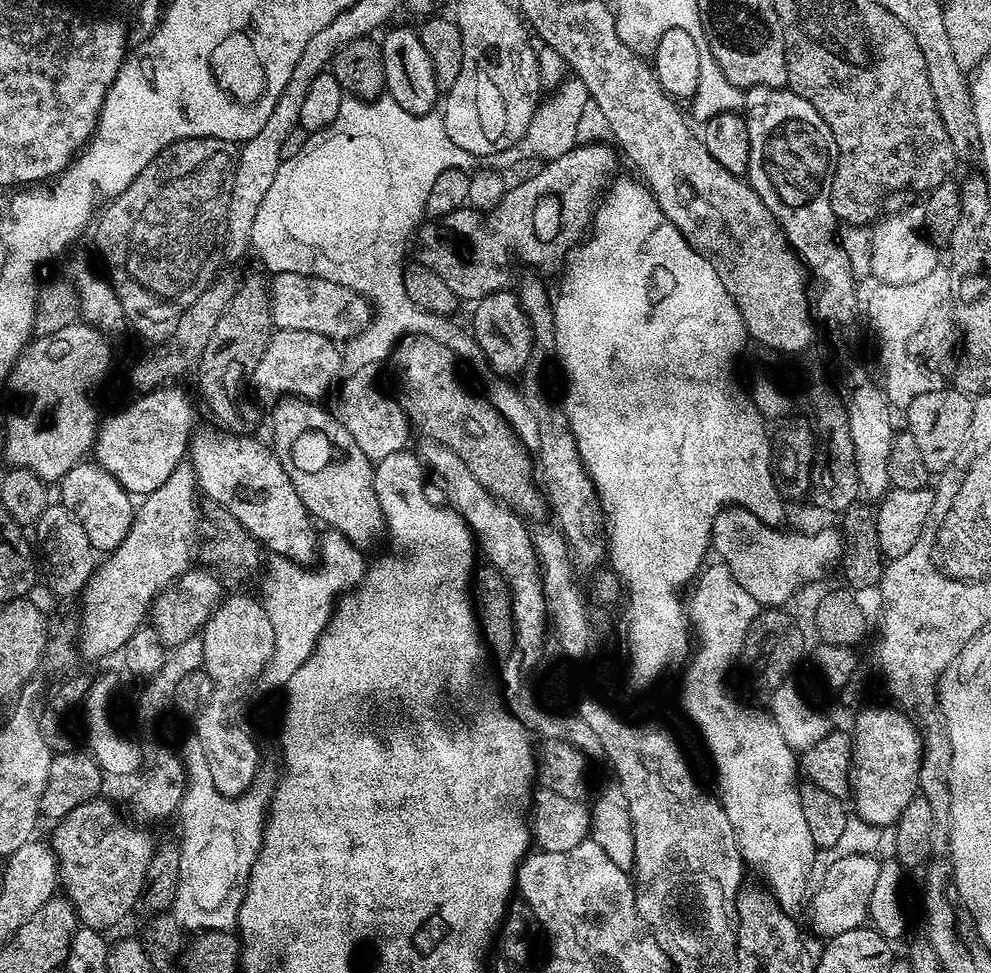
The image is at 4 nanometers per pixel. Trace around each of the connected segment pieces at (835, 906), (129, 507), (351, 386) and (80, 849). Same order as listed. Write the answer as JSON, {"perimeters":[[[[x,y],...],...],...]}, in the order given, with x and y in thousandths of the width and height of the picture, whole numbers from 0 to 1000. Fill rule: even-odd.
{"perimeters":[[[[859,877],[857,880],[845,879],[845,884],[831,896],[831,905],[819,925],[819,954],[830,964],[839,964],[846,960],[854,960],[854,956],[871,954],[877,949],[879,920],[885,910],[889,885],[883,879],[868,879]]],[[[82,475],[71,479],[59,495],[60,513],[77,530],[98,568],[108,569],[125,556],[137,530],[134,511],[102,477]]],[[[361,379],[360,382],[344,397],[341,427],[343,433],[349,438],[349,442],[353,442],[353,446],[357,446],[357,454],[361,454],[361,458],[365,458],[365,467],[369,467],[372,473],[382,475],[391,471],[391,469],[397,469],[399,465],[409,464],[410,457],[408,457],[408,455],[412,452],[413,429],[410,427],[409,420],[401,408],[399,411],[398,408],[391,407],[391,405],[379,396],[379,386],[373,379]]],[[[106,820],[89,822],[71,832],[55,848],[50,871],[59,881],[63,917],[77,934],[86,954],[109,956],[142,924],[147,894],[155,875],[155,862],[145,851],[128,847]]]]}

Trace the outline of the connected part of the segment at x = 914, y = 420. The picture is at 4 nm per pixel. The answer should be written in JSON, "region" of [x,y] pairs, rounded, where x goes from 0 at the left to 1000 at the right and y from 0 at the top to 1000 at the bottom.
{"region":[[[956,397],[928,405],[915,417],[914,443],[922,446],[922,454],[926,454],[926,462],[930,462],[930,475],[934,475],[936,482],[960,482],[973,465],[973,455],[977,453],[979,446],[982,414],[982,408],[978,404]]]}

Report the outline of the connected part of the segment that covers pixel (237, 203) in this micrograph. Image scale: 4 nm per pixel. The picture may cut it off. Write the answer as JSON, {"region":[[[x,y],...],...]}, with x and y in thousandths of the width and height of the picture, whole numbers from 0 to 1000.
{"region":[[[324,42],[309,43],[309,51],[305,51],[305,60],[297,68],[297,76],[293,76],[293,84],[289,84],[289,92],[276,105],[276,113],[272,113],[272,121],[268,121],[268,129],[256,138],[256,142],[245,145],[241,153],[240,163],[232,182],[232,200],[230,207],[230,221],[228,223],[228,237],[224,243],[224,259],[230,267],[238,267],[252,259],[254,250],[254,233],[256,220],[260,220],[260,212],[264,212],[264,203],[268,203],[268,195],[276,187],[276,179],[281,179],[281,171],[285,163],[283,155],[289,138],[301,131],[305,101],[309,101],[309,92],[313,92],[313,84],[325,73],[336,59],[334,48],[325,47]]]}

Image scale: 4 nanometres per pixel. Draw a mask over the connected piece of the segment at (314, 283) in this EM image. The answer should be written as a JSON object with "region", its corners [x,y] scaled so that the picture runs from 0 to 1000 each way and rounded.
{"region":[[[280,280],[272,288],[274,305],[274,332],[280,338],[313,339],[334,349],[346,351],[362,346],[377,325],[377,317],[371,305],[353,298],[341,290],[329,286]]]}

